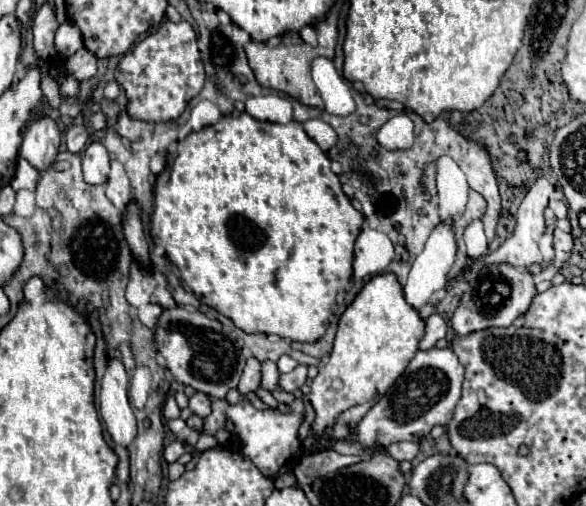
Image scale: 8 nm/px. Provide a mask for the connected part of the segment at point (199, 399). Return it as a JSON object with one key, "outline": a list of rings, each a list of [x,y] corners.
{"outline":[[[195,393],[189,399],[189,409],[199,415],[199,417],[207,417],[211,413],[211,405],[209,405],[209,397],[205,393]]]}

